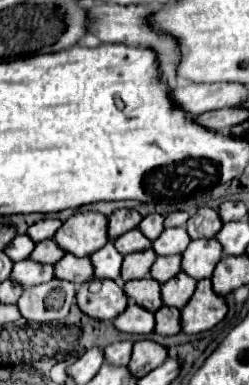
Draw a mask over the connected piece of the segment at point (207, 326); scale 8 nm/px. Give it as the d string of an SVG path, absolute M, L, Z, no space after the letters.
M205 278L197 284L195 294L181 310L183 314L183 332L199 334L211 330L227 316L227 300L213 292L211 280Z

